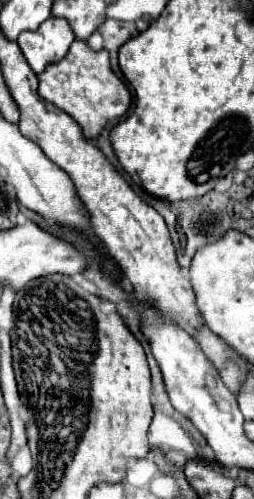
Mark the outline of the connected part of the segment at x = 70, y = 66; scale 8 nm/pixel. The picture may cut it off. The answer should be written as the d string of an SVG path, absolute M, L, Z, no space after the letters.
M74 41L70 45L68 55L56 65L48 65L48 69L42 75L38 75L38 79L40 97L74 117L74 121L82 127L88 139L96 139L112 119L122 117L132 105L130 89L112 71L108 51L92 51L86 45L86 41Z

